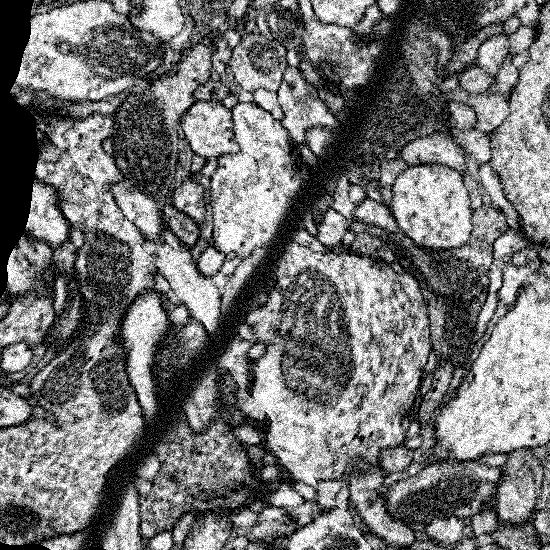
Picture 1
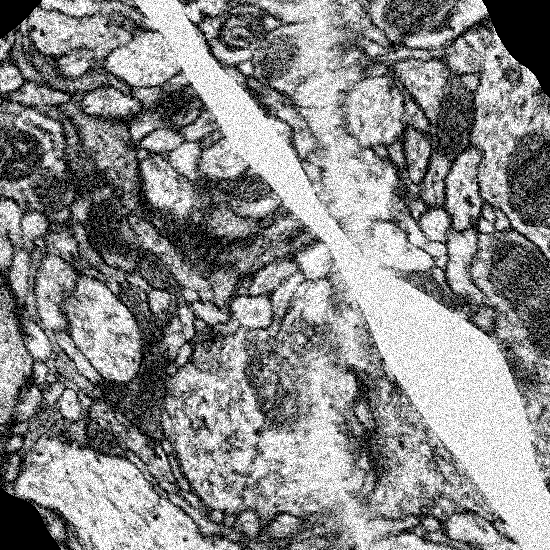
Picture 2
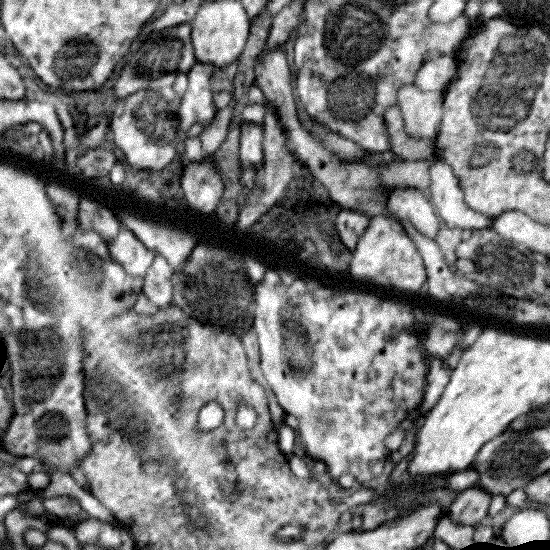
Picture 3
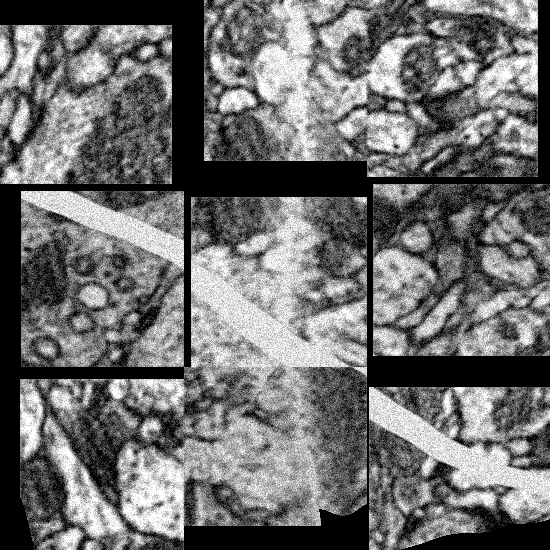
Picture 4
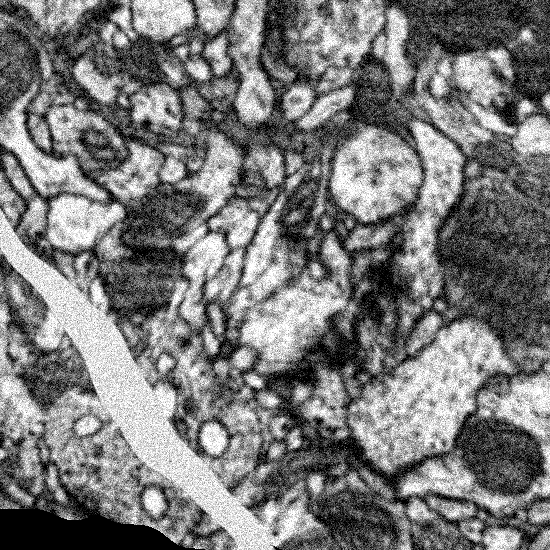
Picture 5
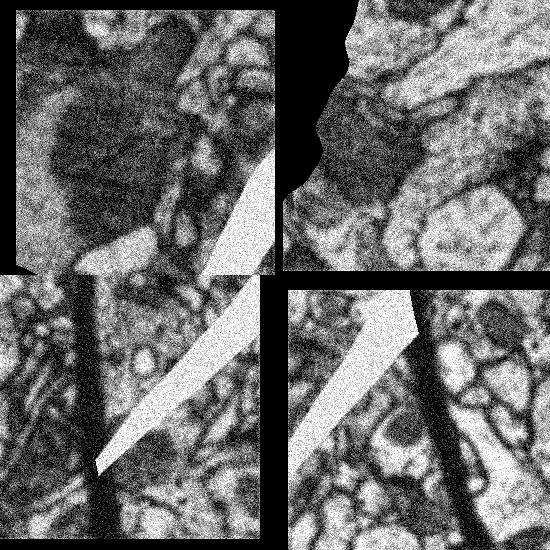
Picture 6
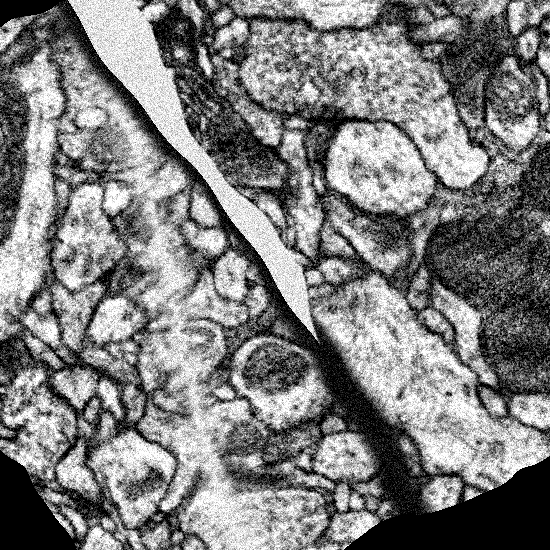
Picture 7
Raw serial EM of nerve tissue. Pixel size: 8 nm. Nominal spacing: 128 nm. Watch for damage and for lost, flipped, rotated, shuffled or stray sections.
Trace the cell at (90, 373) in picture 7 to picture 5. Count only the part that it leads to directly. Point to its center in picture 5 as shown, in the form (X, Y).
(15, 175)

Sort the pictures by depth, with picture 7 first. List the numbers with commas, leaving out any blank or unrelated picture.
7, 6, 5, 4, 3, 2, 1

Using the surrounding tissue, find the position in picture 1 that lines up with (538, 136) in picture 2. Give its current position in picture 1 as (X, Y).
(93, 248)

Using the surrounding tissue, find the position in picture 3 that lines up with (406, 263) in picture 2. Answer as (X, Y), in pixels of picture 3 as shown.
(195, 272)

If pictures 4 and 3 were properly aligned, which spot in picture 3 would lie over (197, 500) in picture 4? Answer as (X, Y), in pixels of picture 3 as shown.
(528, 424)

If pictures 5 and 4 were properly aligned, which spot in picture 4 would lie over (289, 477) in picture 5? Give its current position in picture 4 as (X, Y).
(55, 402)

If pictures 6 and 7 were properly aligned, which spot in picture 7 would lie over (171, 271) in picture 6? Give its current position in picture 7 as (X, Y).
(521, 448)

